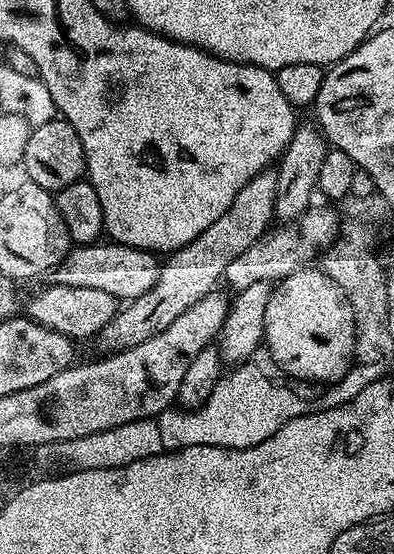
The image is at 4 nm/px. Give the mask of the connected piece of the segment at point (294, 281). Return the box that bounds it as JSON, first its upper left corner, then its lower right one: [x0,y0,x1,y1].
[263,265,355,384]

